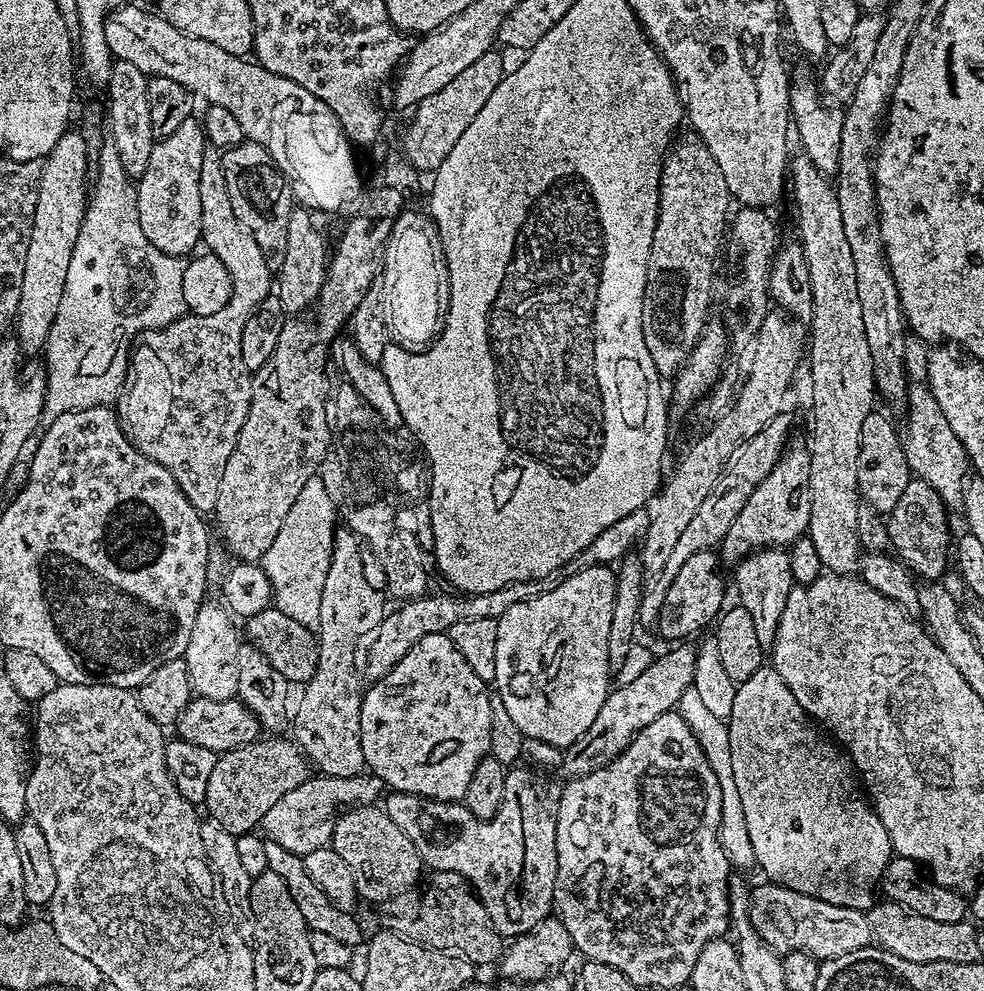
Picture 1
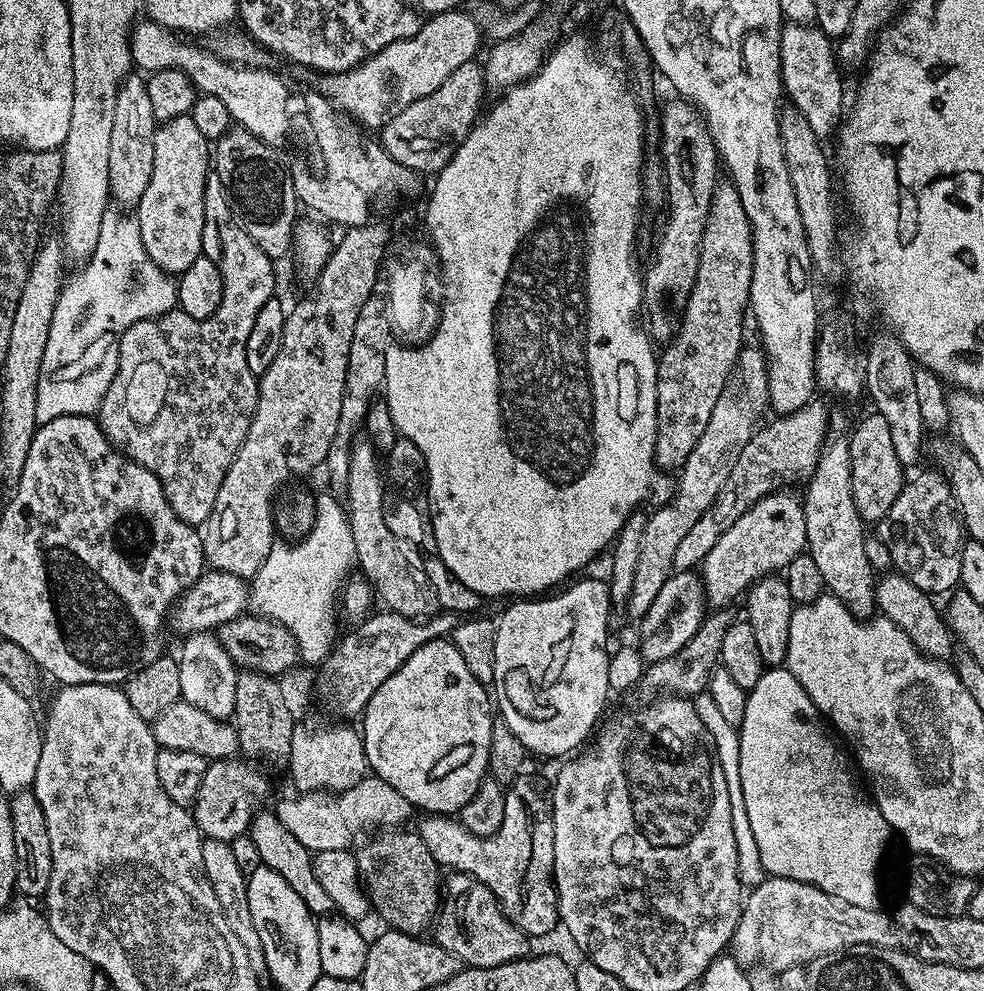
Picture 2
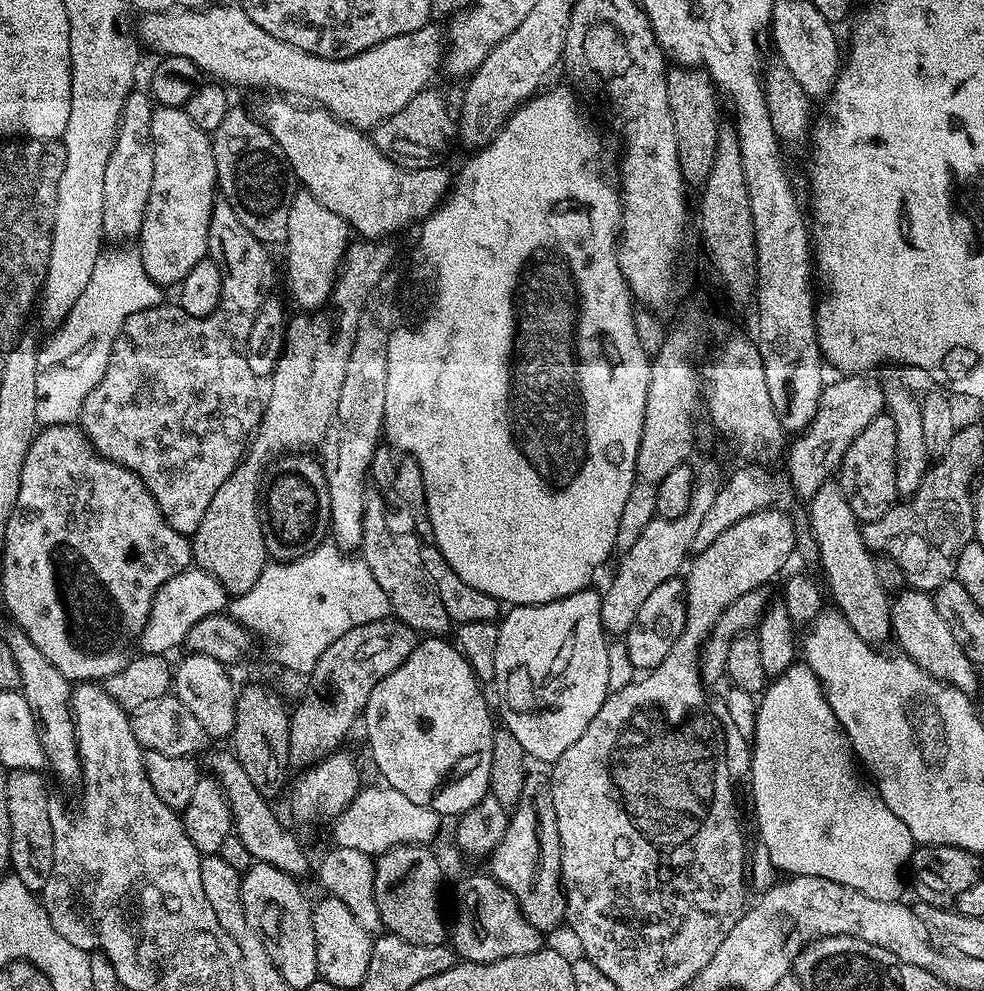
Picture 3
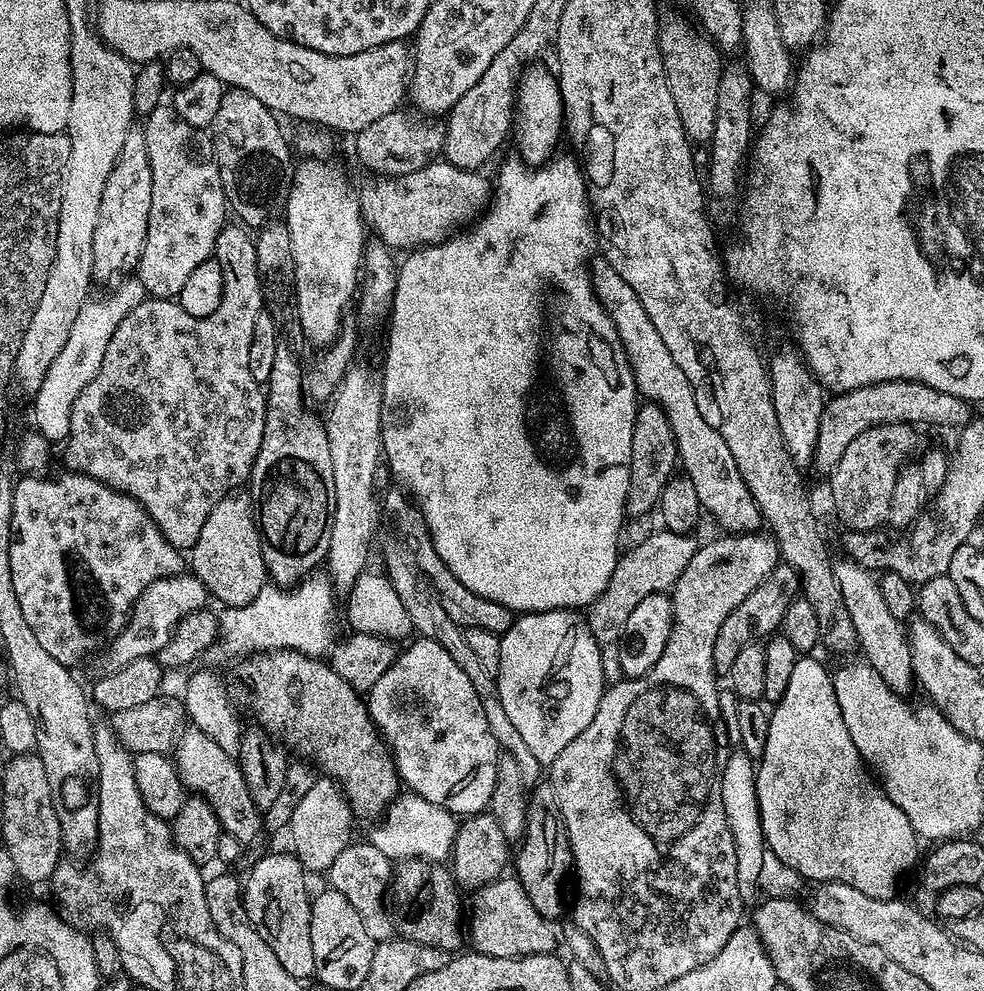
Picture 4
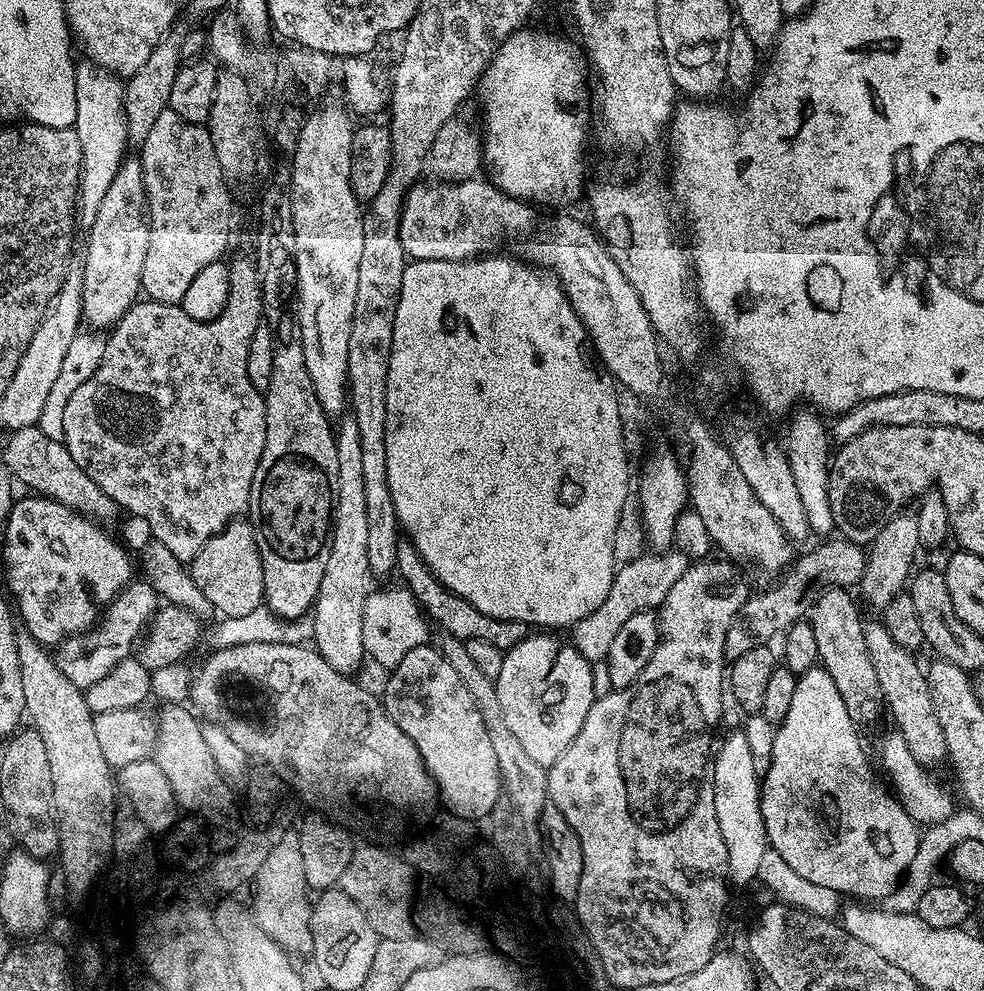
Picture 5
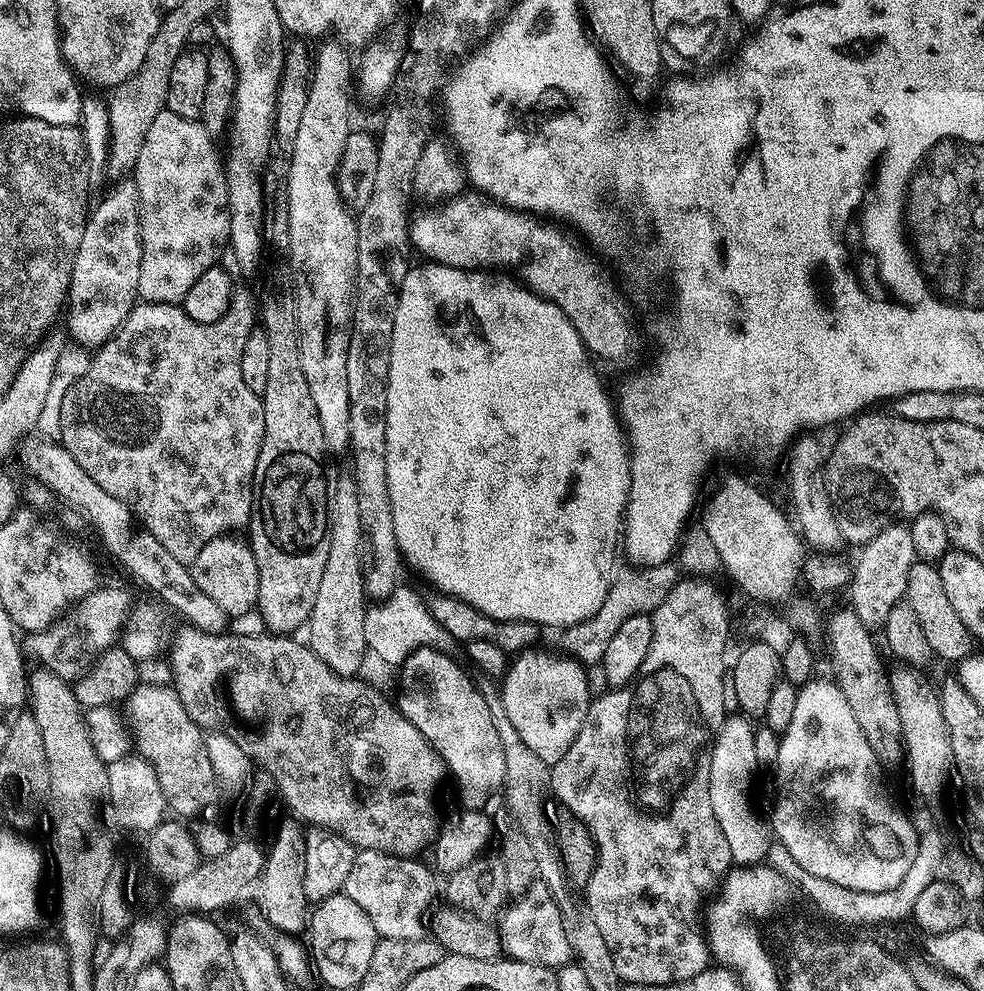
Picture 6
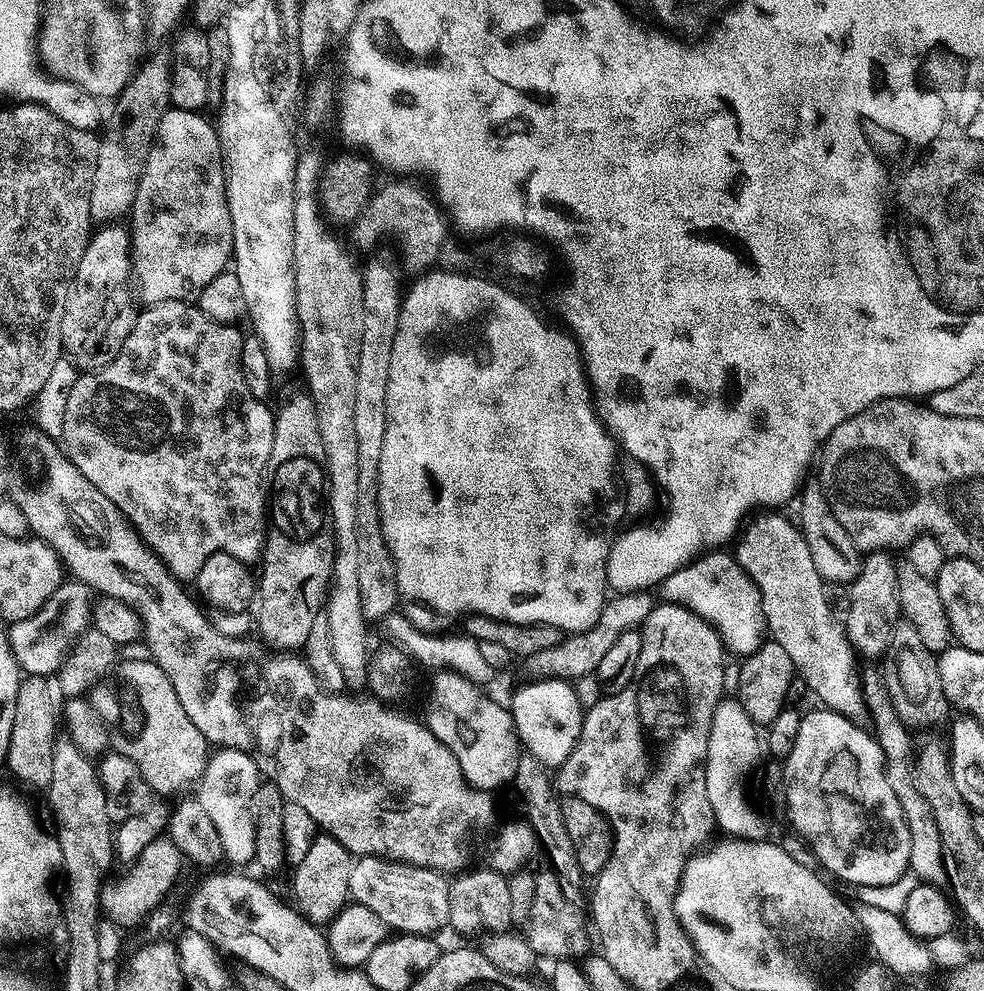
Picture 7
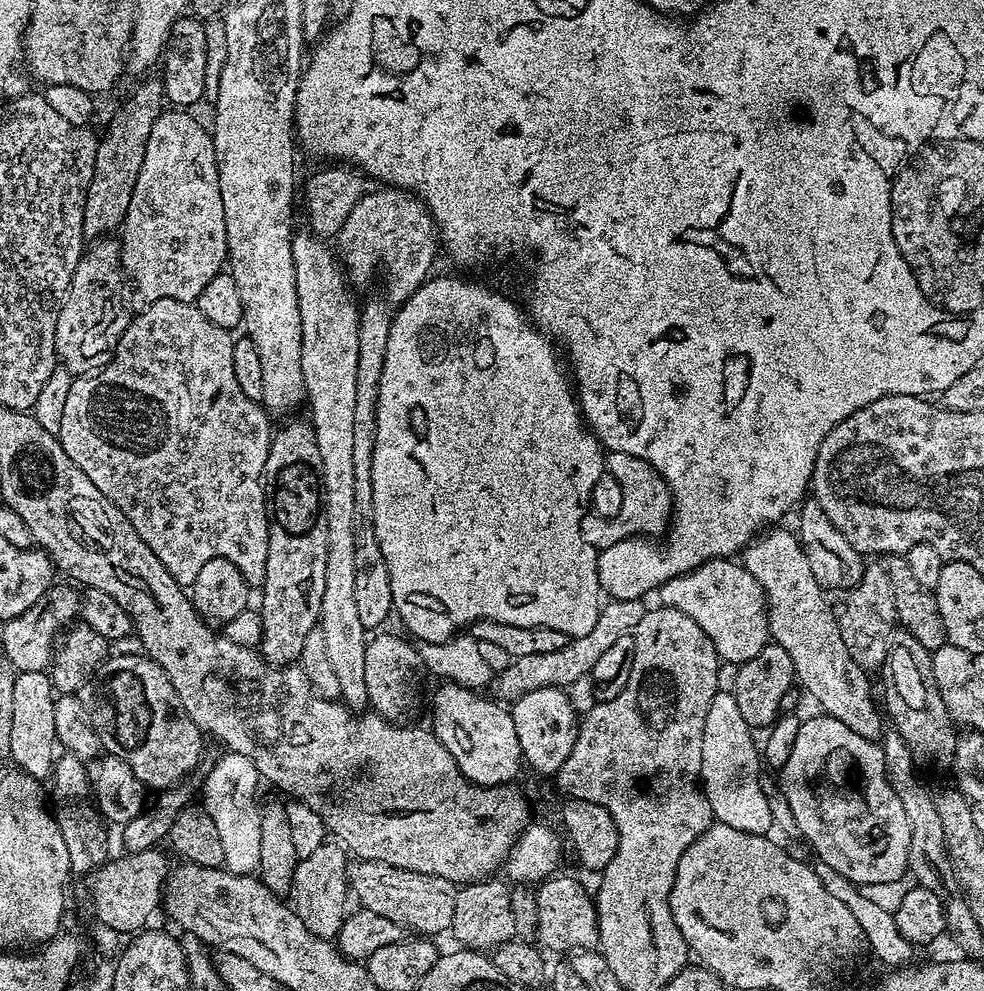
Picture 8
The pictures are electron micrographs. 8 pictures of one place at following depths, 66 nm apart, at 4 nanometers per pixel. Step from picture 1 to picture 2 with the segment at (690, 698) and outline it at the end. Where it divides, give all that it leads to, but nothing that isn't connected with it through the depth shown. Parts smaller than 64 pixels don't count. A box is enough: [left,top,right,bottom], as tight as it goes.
[693,692,766,890]

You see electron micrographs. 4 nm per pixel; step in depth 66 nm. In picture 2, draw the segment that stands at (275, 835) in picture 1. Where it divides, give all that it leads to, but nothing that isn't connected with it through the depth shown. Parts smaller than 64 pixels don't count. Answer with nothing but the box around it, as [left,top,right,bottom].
[275,774,414,852]

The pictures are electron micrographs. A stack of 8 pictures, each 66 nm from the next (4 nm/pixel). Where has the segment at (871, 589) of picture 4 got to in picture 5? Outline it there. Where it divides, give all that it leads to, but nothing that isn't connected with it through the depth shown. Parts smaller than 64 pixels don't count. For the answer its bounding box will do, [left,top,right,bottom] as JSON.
[864,622,948,766]

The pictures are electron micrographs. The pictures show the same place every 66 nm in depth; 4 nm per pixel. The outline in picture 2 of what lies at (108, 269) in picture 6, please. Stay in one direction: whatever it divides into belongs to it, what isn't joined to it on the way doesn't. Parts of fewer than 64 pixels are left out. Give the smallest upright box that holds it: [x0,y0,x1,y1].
[110,74,158,209]

